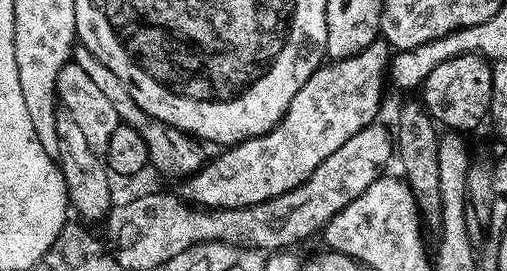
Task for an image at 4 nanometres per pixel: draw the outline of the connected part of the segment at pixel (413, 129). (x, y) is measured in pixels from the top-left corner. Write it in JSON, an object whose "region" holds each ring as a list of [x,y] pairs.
{"region":[[[408,101],[401,107],[398,115],[398,131],[396,130],[394,137],[396,155],[398,161],[400,157],[402,163],[403,178],[411,187],[416,206],[419,207],[421,224],[432,235],[439,234],[442,219],[440,185],[438,183],[439,138],[436,124],[432,117],[425,112],[423,102]]]}

